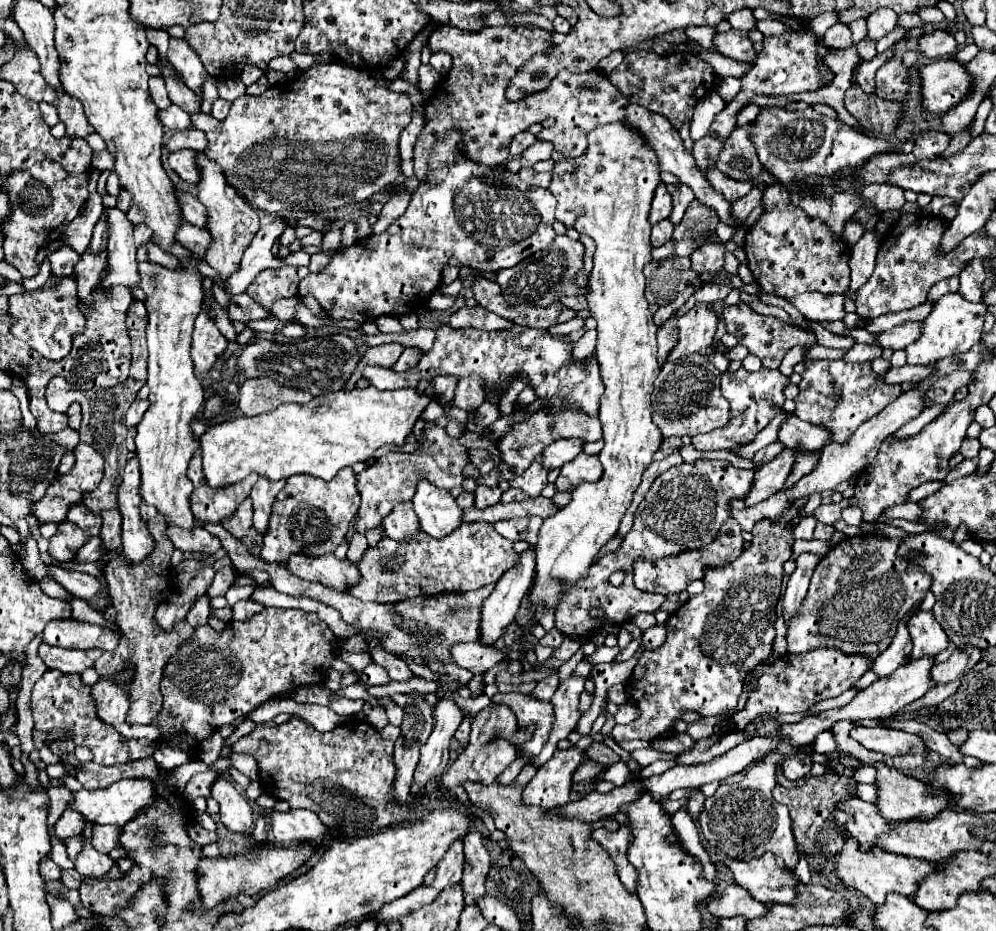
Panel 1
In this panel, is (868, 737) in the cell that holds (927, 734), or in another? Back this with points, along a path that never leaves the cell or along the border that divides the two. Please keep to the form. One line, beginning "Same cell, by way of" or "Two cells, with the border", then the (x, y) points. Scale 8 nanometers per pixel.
Two cells, with the border (890, 729), (900, 729), (909, 732), (910, 734), (915, 734), (916, 736), (919, 736), (925, 742), (926, 748), (929, 751)

